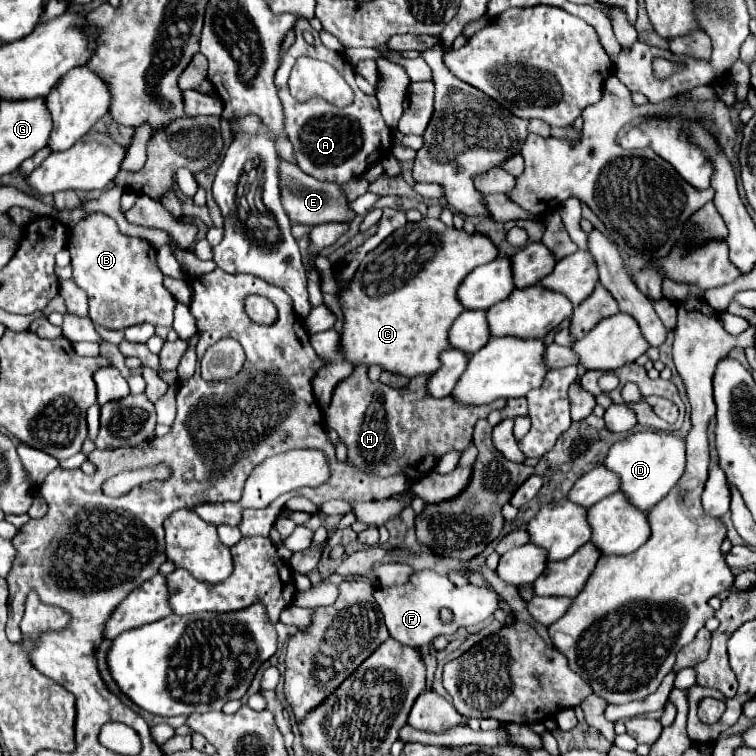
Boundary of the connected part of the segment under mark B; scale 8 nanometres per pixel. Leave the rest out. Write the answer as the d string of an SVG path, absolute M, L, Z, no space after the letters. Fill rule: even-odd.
M96 213L72 229L68 243L72 255L72 281L88 293L90 319L106 329L126 329L140 323L172 327L174 297L164 287L164 273L156 261L156 249L145 239L122 235L116 221Z

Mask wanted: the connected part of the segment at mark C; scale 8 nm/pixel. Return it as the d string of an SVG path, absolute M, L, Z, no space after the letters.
M424 217L418 223L406 223L406 227L392 233L392 237L384 241L384 245L378 245L374 251L370 251L356 271L352 285L338 291L336 299L344 313L344 325L338 343L340 355L354 367L380 365L384 371L408 379L434 373L440 367L438 355L448 349L448 329L452 321L464 311L464 307L456 299L458 285L472 269L490 263L496 255L498 249L488 237L478 233L466 235L464 231L446 227L440 219Z

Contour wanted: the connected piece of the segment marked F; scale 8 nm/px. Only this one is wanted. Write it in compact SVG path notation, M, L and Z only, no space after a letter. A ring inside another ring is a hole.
M430 569L414 571L408 583L392 585L392 587L376 587L374 599L384 615L390 637L414 649L420 649L432 643L438 635L454 635L460 627L478 625L480 621L488 619L498 609L498 597L494 591L488 591L484 587L474 587L474 585L456 587L448 577ZM442 607L448 607L454 611L452 625L444 625L438 619L438 611Z

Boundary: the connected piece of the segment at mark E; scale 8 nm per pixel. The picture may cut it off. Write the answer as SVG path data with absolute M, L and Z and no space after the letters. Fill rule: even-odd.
M280 157L280 193L282 193L282 207L292 223L300 225L322 225L322 223L350 223L356 213L350 209L350 201L338 183L324 183L316 181L314 177L306 175L296 163L290 163Z

